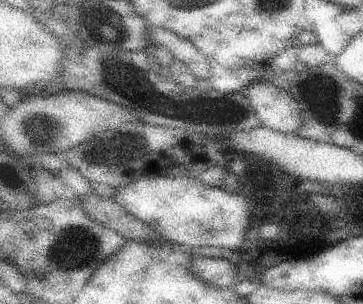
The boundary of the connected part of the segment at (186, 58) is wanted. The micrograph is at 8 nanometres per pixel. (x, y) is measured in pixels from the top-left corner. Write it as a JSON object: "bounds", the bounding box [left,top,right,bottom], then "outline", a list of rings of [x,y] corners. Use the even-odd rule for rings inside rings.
{"bounds":[148,25,211,80],"outline":[[[148,25],[148,39],[151,44],[164,45],[174,55],[175,60],[185,62],[198,80],[211,78],[209,62],[189,40],[178,36],[175,32],[162,27]]]}

